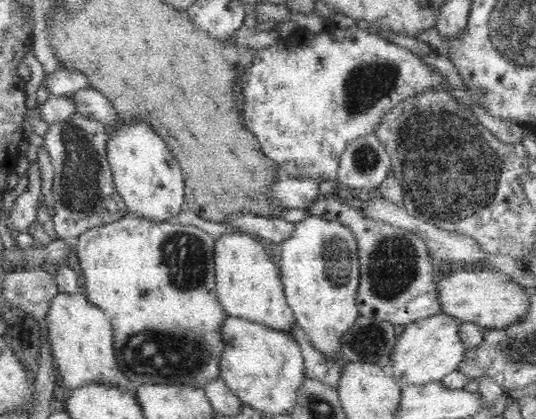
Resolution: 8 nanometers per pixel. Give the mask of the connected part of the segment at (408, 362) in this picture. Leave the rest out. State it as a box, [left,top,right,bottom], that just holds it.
[388,311,469,386]

